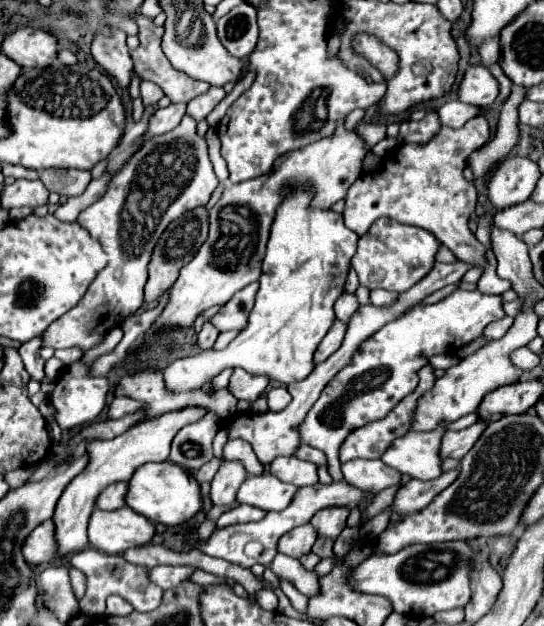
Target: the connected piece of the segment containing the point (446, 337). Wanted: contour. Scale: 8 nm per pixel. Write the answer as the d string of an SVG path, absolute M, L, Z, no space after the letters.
M456 290L436 304L414 306L408 314L382 326L382 330L362 342L358 352L354 352L352 362L326 384L318 402L310 408L298 428L302 442L326 454L328 472L334 482L340 482L342 472L338 450L344 438L352 430L384 418L404 396L408 396L418 384L418 370L428 364L430 356L450 354L458 346L466 346L474 338L480 338L490 322L504 316L502 298L478 290Z

